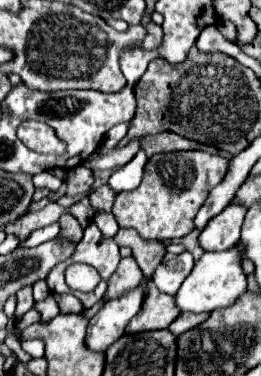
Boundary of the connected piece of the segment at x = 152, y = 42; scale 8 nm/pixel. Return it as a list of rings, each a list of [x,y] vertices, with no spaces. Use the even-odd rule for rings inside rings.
[[[150,24],[150,26],[146,26],[146,30],[148,30],[148,36],[146,36],[142,48],[144,48],[144,50],[154,50],[154,48],[158,48],[158,46],[162,44],[162,38],[164,38],[162,28]]]

